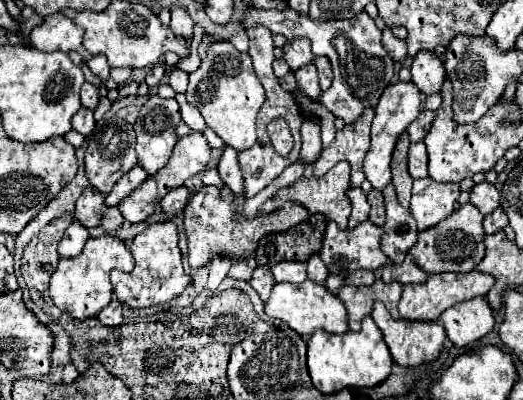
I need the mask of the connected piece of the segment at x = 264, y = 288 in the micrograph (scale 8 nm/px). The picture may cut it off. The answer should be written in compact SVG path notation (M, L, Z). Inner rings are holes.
M258 266L258 268L252 272L250 286L258 292L258 296L260 296L262 302L268 302L270 290L272 290L272 286L274 286L274 278L272 278L270 268L268 268L268 266Z

